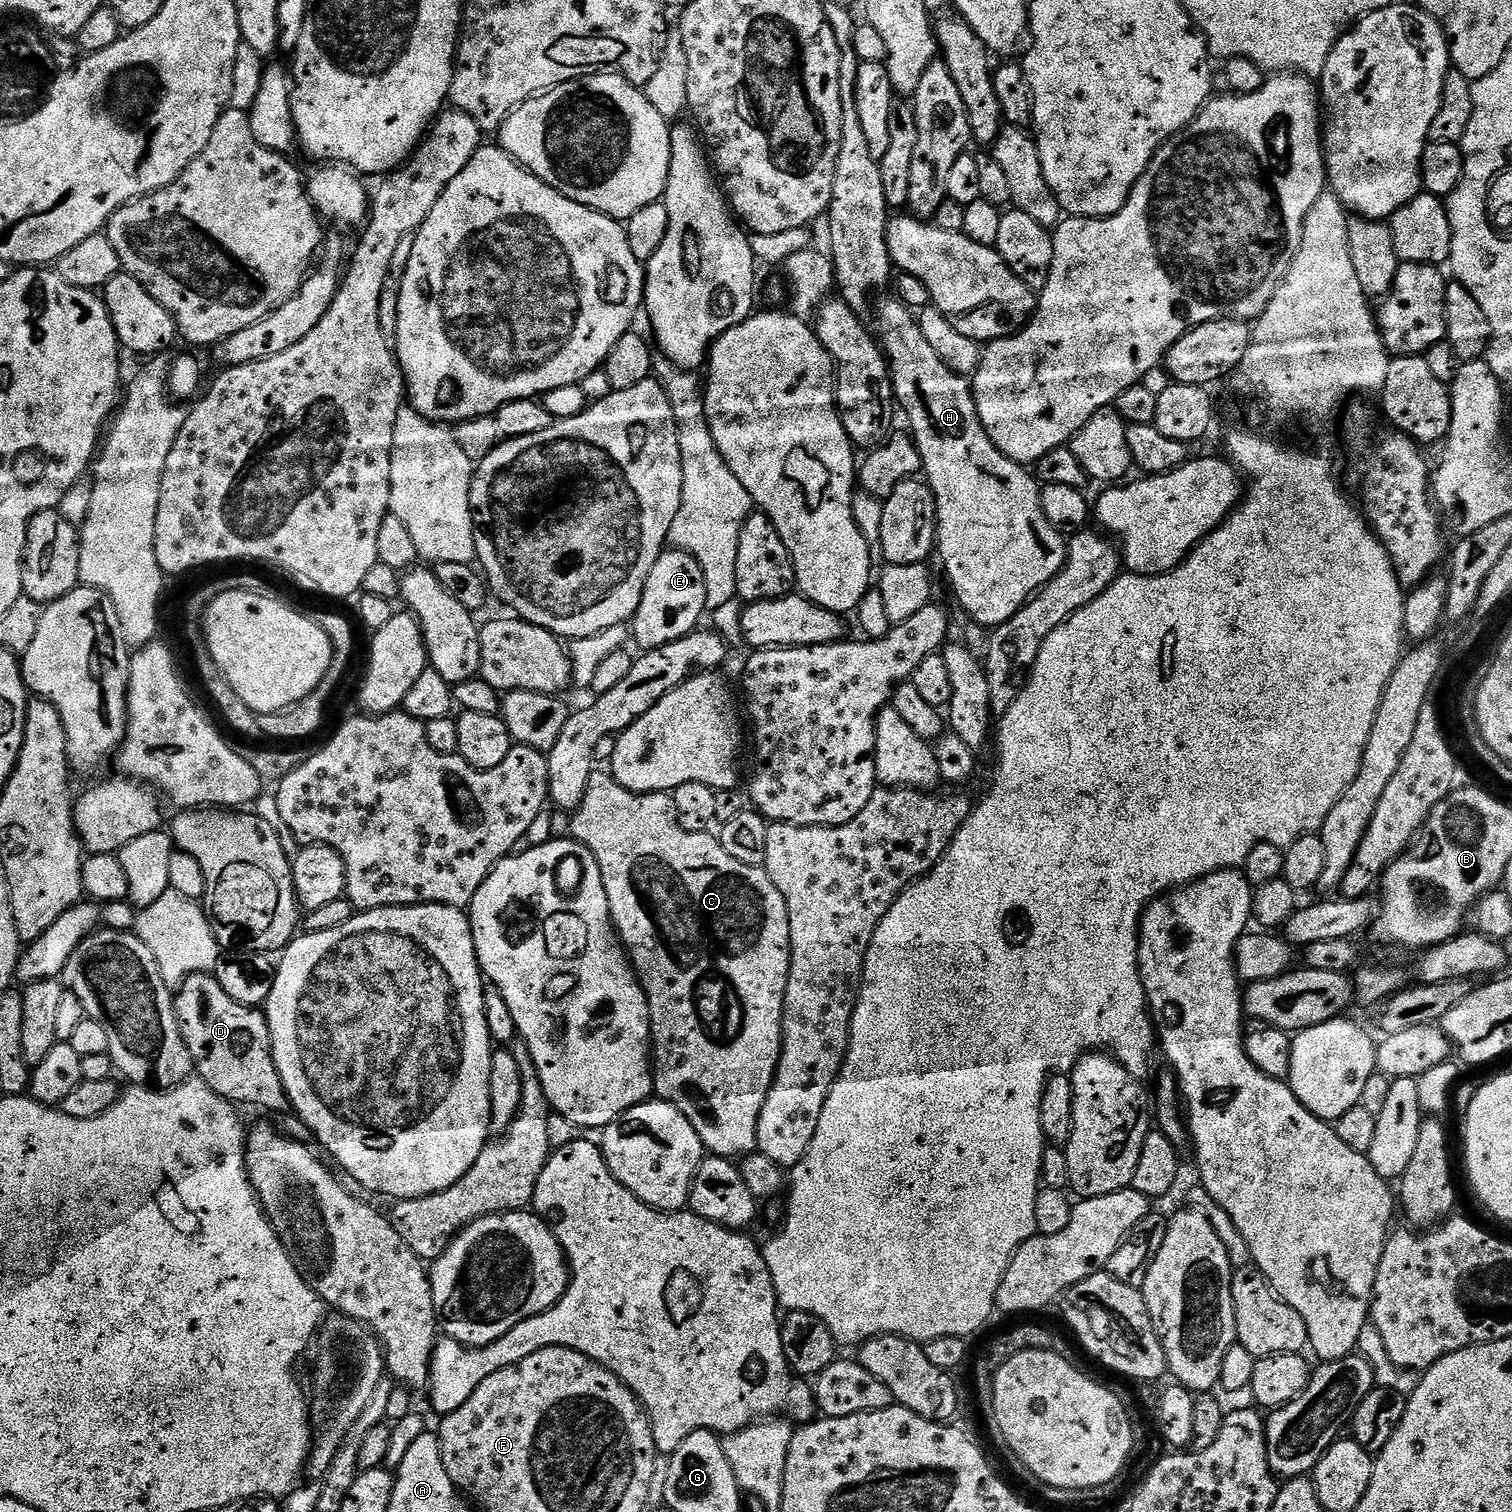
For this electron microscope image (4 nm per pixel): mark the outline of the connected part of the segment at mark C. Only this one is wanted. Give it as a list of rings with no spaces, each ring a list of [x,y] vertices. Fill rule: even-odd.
[[[593,771],[582,802],[575,812],[571,813],[570,820],[572,820],[571,839],[586,846],[598,862],[598,870],[602,870],[602,886],[606,886],[612,926],[616,930],[616,935],[620,937],[621,945],[636,973],[636,979],[643,986],[648,999],[652,1023],[650,1059],[654,1065],[652,1087],[655,1095],[675,1106],[682,1114],[686,1114],[690,1126],[698,1130],[698,1138],[702,1138],[705,1149],[711,1155],[725,1158],[748,1156],[757,1151],[758,1122],[766,1098],[777,1083],[776,1068],[781,1067],[780,1047],[784,1041],[784,995],[790,974],[792,951],[790,950],[790,914],[786,910],[786,902],[778,886],[770,882],[763,867],[738,862],[738,858],[730,858],[730,854],[722,850],[719,835],[685,830],[678,822],[674,802],[669,793],[631,792],[607,771]]]

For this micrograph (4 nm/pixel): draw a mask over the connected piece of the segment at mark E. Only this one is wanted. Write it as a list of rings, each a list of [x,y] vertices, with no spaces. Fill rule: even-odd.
[[[679,550],[661,552],[658,562],[646,578],[642,602],[630,621],[630,636],[640,650],[661,648],[697,631],[699,622],[706,615],[706,582],[702,566],[690,555]]]

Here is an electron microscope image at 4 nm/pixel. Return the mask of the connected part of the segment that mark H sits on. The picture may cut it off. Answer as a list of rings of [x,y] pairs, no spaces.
[[[898,298],[891,299],[877,306],[875,331],[892,377],[890,391],[908,419],[907,427],[920,451],[923,475],[936,499],[938,556],[940,552],[944,572],[952,583],[952,592],[964,607],[965,614],[985,630],[991,630],[1014,618],[1021,606],[1044,588],[1058,570],[1062,570],[1068,560],[1068,546],[1065,537],[1050,526],[1046,514],[1042,514],[1041,485],[1035,475],[1025,465],[1002,455],[986,434],[978,418],[971,383],[953,372],[949,361],[930,346],[913,309],[907,308]]]

